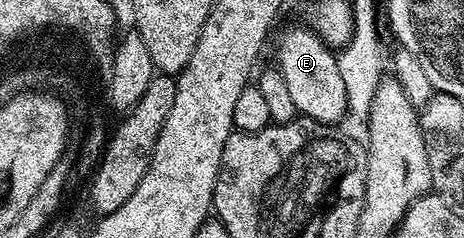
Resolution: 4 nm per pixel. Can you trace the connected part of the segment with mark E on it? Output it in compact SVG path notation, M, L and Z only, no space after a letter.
M304 26L283 31L277 42L277 62L295 108L302 117L326 126L335 126L348 115L348 96L342 81L339 59L313 30Z

